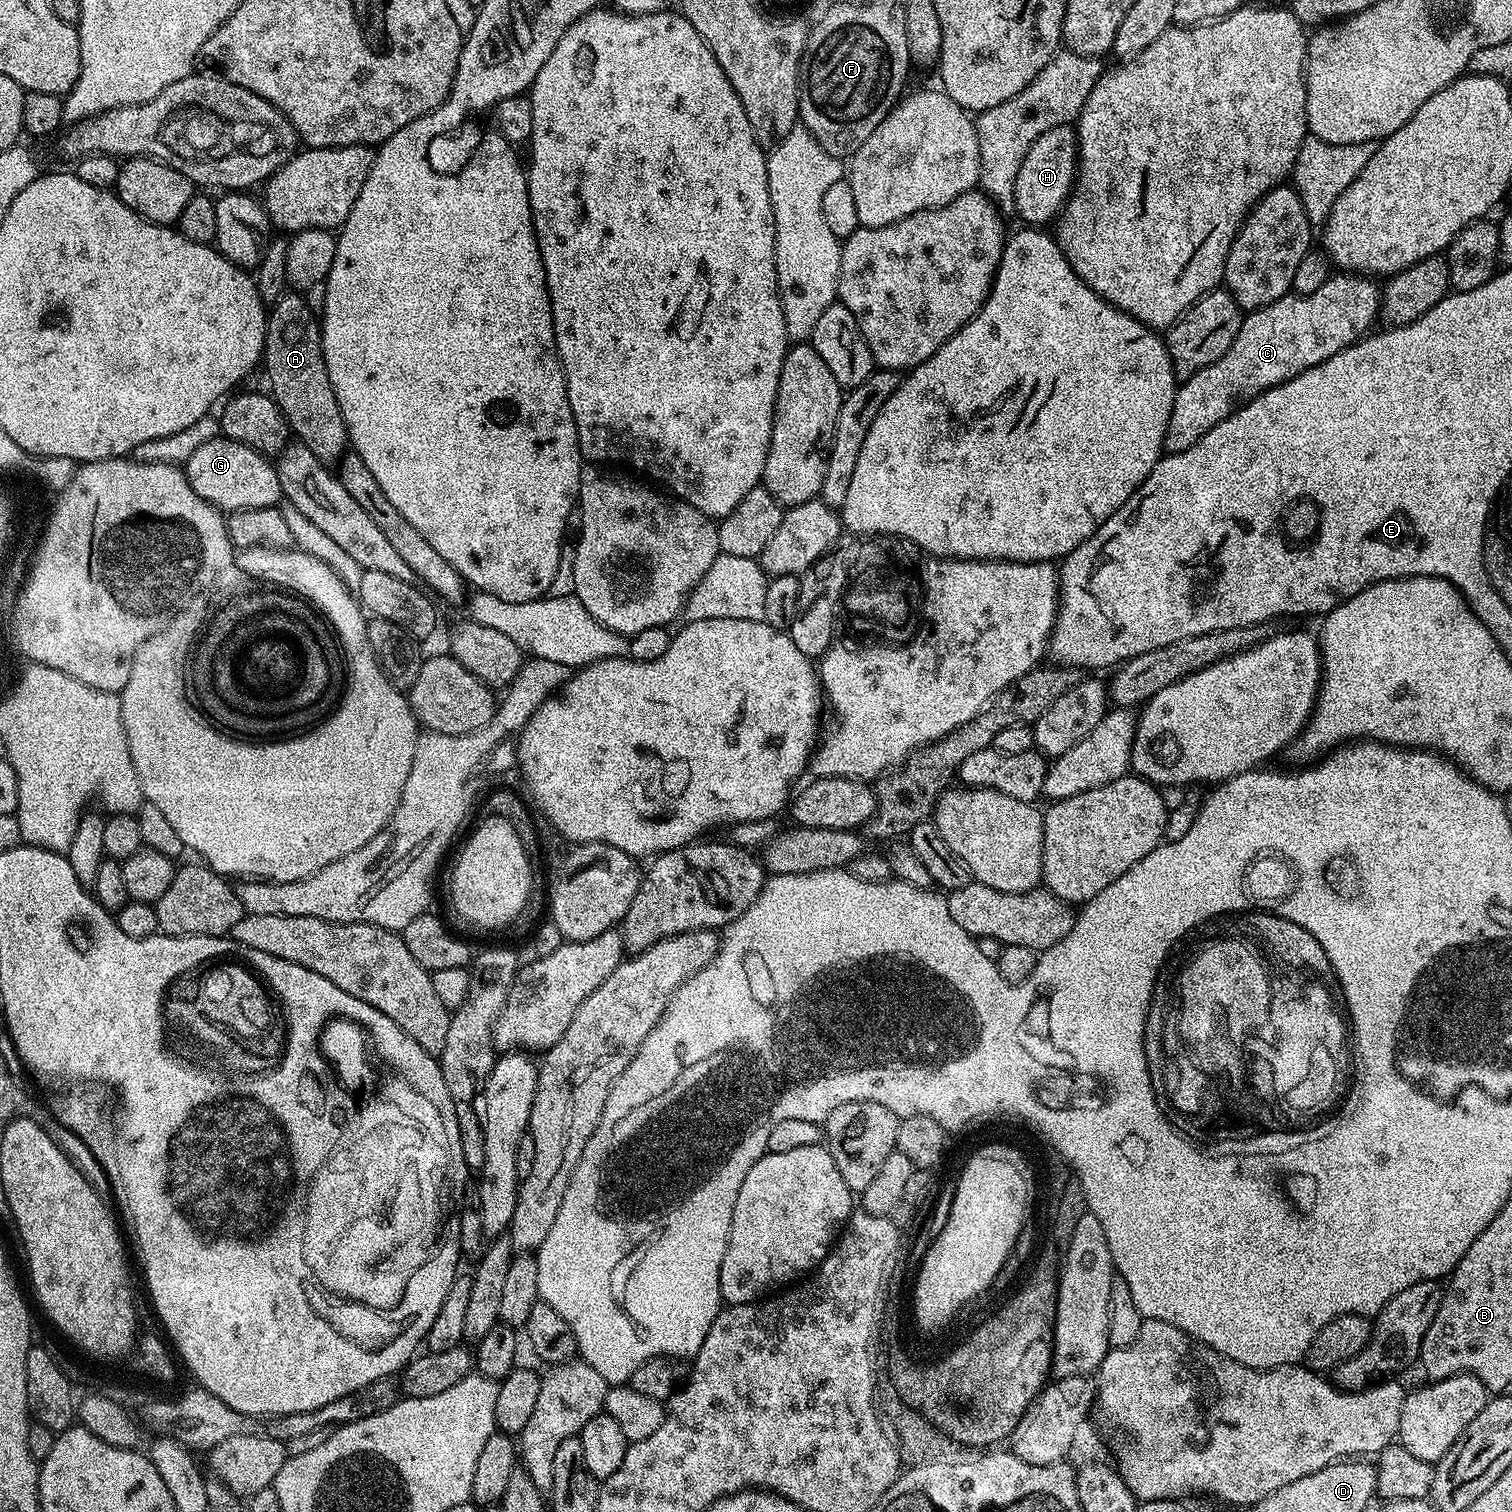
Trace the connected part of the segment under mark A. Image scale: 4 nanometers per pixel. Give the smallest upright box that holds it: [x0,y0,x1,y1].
[262,292,347,465]

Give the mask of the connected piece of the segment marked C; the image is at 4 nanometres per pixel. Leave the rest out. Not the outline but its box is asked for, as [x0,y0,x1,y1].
[1164,274,1382,452]

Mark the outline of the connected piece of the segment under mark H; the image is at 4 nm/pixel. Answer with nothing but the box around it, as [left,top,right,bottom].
[1014,125,1077,226]

